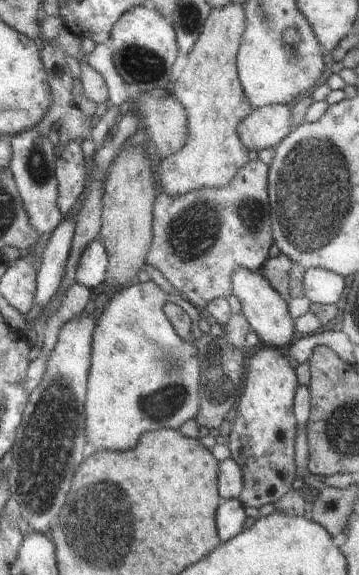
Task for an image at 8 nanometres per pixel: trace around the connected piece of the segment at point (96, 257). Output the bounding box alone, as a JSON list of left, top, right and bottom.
[78,237,110,290]

